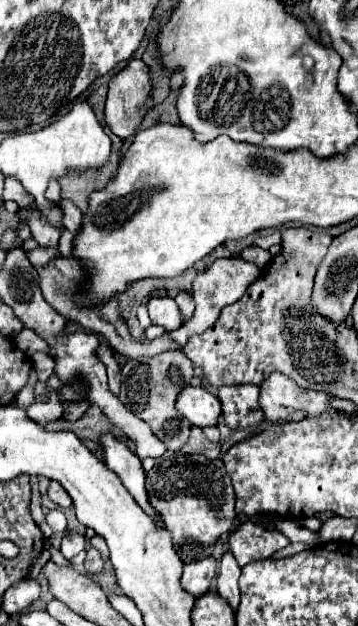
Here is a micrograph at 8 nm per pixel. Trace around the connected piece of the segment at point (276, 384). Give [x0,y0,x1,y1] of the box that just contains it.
[259,373,333,425]

